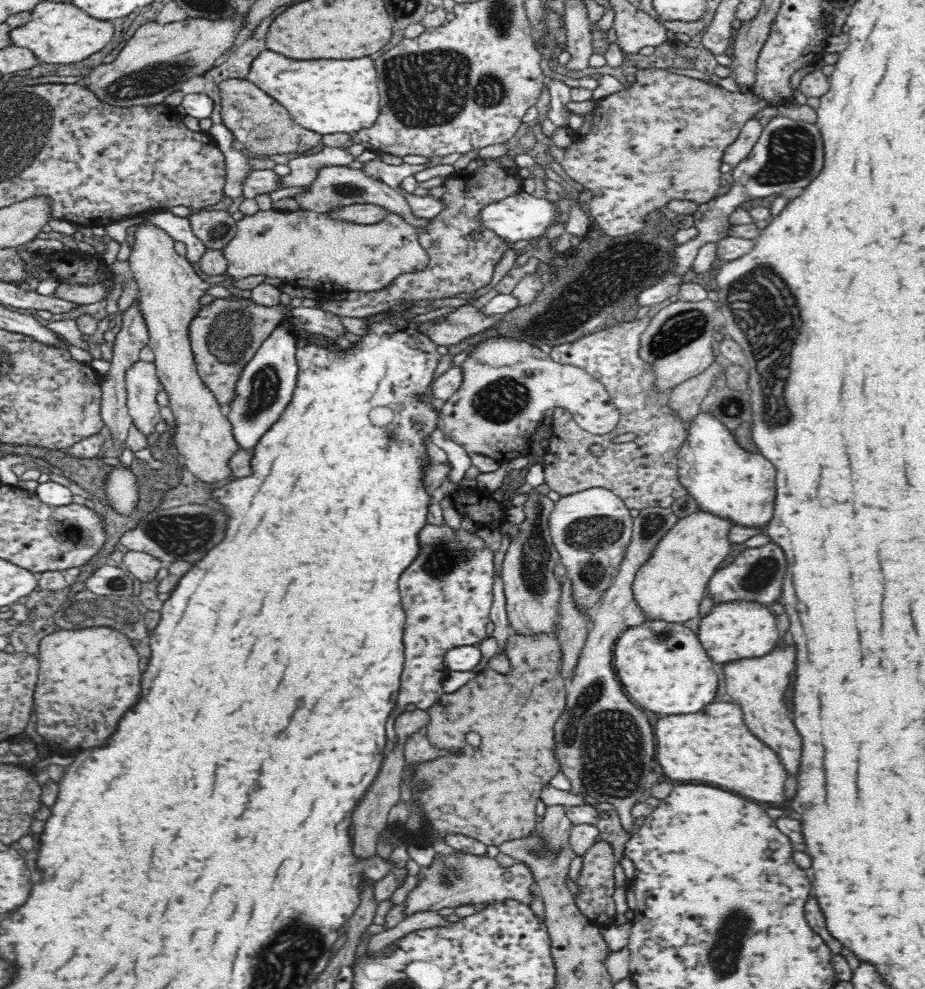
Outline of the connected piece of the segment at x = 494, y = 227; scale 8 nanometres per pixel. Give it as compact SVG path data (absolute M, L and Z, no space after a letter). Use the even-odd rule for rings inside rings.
M520 190L519 193L503 199L494 204L484 206L477 218L481 220L484 229L491 230L495 236L499 236L510 249L513 248L518 240L536 238L541 234L545 234L554 223L557 223L554 221L557 214L555 205L544 198L537 198Z

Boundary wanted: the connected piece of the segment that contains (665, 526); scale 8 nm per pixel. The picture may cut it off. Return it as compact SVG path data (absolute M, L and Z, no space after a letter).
M652 507L642 509L638 516L633 518L633 532L630 544L627 546L624 559L620 564L617 575L614 577L611 588L606 590L605 596L598 607L592 611L592 625L589 628L582 654L578 658L578 664L574 668L574 674L566 683L567 698L566 708L560 714L560 718L555 722L554 739L556 739L556 748L554 755L558 759L558 768L563 771L571 783L571 790L574 793L584 793L586 796L592 796L597 802L609 802L614 806L620 819L622 828L630 835L638 832L639 827L635 824L634 815L630 812L632 806L640 802L644 796L647 796L650 784L646 782L644 774L650 774L652 768L648 766L655 756L654 734L652 734L652 726L646 714L636 708L624 694L622 684L616 680L616 674L612 670L613 646L621 634L638 626L642 622L647 621L644 610L638 602L634 601L633 583L635 575L644 564L650 560L656 544L668 534L668 530L678 522L679 518L674 514L670 507Z

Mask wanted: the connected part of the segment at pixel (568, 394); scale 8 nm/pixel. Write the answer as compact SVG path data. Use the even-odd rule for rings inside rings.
M504 336L488 338L469 352L460 369L460 388L447 401L439 404L440 429L450 440L464 447L466 452L483 454L500 464L534 452L535 446L529 440L530 436L536 432L538 424L545 417L544 412L550 408L565 409L584 431L595 435L610 433L619 422L617 406L596 377L576 365L556 362L548 353L540 350L540 347L522 340Z

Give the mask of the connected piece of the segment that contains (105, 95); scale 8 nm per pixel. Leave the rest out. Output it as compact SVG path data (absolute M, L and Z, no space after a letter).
M238 12L222 20L188 17L171 23L148 22L136 29L113 62L102 63L90 70L90 84L86 84L86 89L115 108L163 104L185 82L214 68L215 60L234 44L240 34L245 14Z

